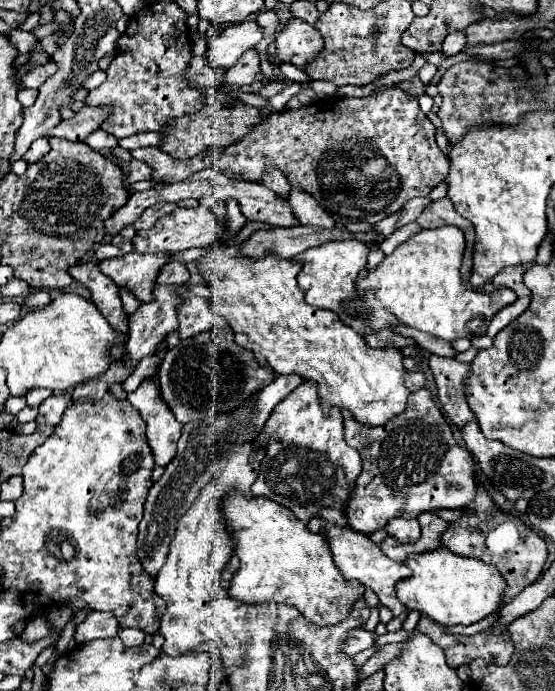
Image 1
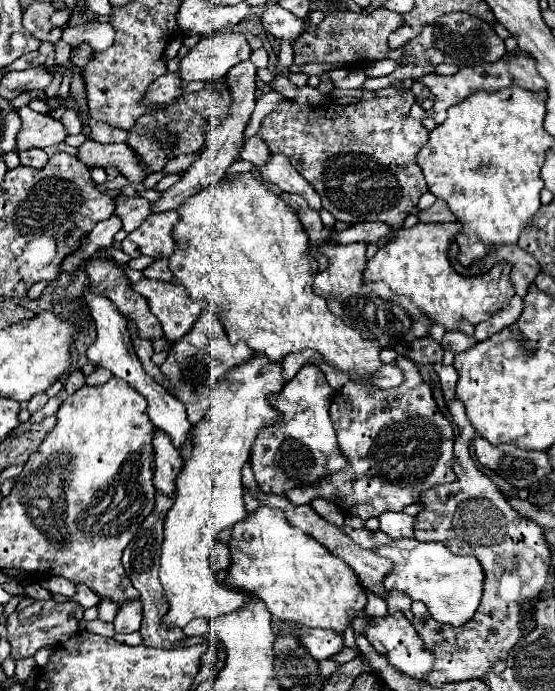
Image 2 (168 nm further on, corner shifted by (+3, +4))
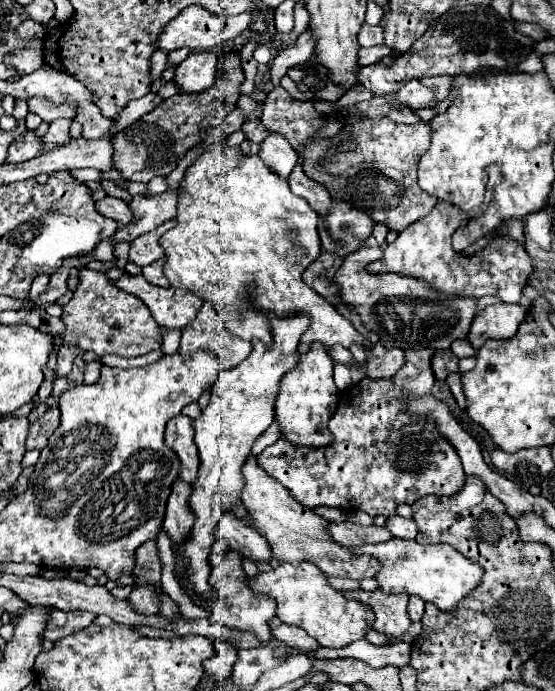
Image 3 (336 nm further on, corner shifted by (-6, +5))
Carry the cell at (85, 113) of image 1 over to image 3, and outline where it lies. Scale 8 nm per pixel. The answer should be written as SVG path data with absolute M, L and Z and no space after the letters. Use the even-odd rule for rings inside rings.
M42 122L36 130L28 130L24 136L20 136L18 140L14 140L14 144L10 144L8 148L8 164L18 164L30 158L36 158L40 152L44 152L46 144L42 142L42 136L48 130L48 122Z

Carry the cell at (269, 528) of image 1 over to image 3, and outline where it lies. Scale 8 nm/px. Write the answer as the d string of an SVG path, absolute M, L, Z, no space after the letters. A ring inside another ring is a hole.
M280 562L278 568L250 576L246 584L254 592L262 592L278 600L276 616L286 624L304 628L312 638L320 642L320 646L326 648L342 648L354 640L364 638L366 630L374 622L374 612L366 604L358 600L348 600L340 590L332 588L328 584L328 576L322 574L322 570L316 568L312 562L300 562L298 566L290 562Z

